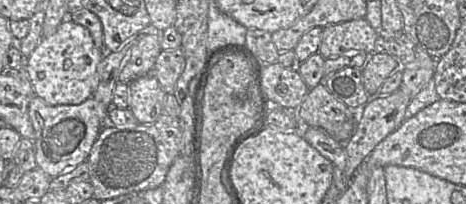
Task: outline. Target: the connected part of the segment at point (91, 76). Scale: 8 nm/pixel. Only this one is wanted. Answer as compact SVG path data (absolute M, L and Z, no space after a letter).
M64 19L56 31L44 37L27 56L25 70L35 95L49 105L78 105L93 96L102 55L87 28Z

